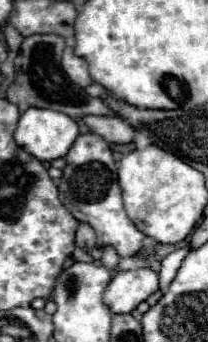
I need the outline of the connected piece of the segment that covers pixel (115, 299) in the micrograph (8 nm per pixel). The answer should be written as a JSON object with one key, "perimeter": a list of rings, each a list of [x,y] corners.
{"perimeter":[[[152,269],[118,271],[106,289],[106,305],[112,313],[130,313],[158,291],[158,273]]]}

